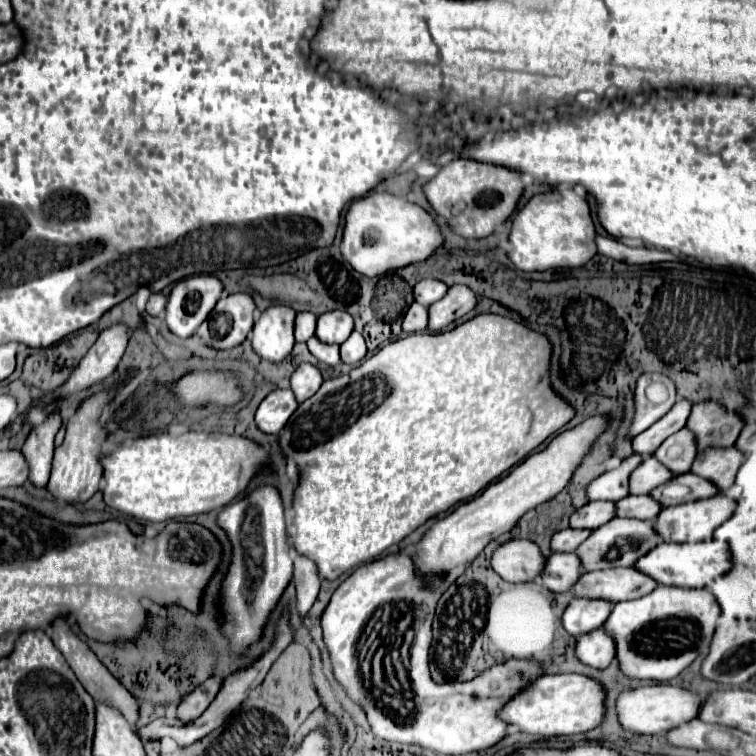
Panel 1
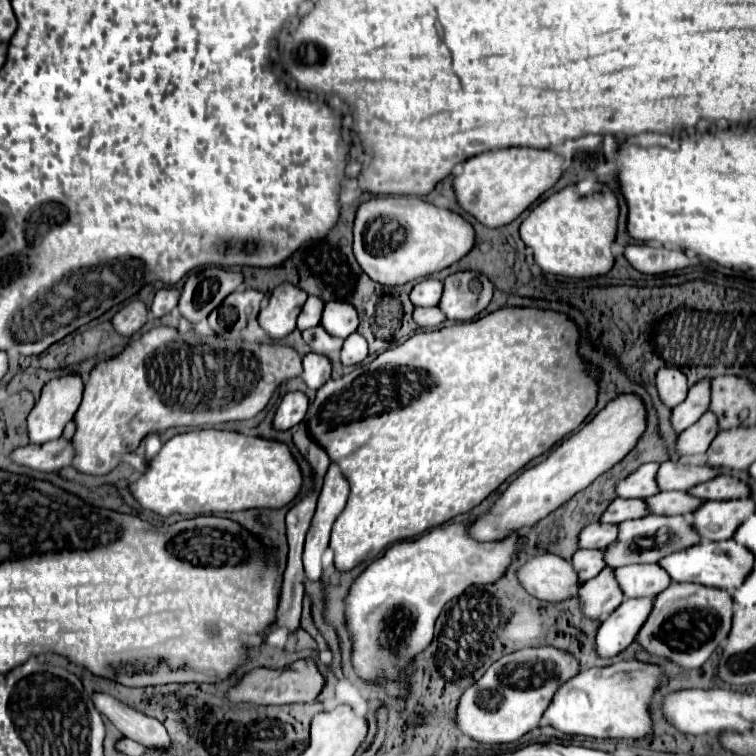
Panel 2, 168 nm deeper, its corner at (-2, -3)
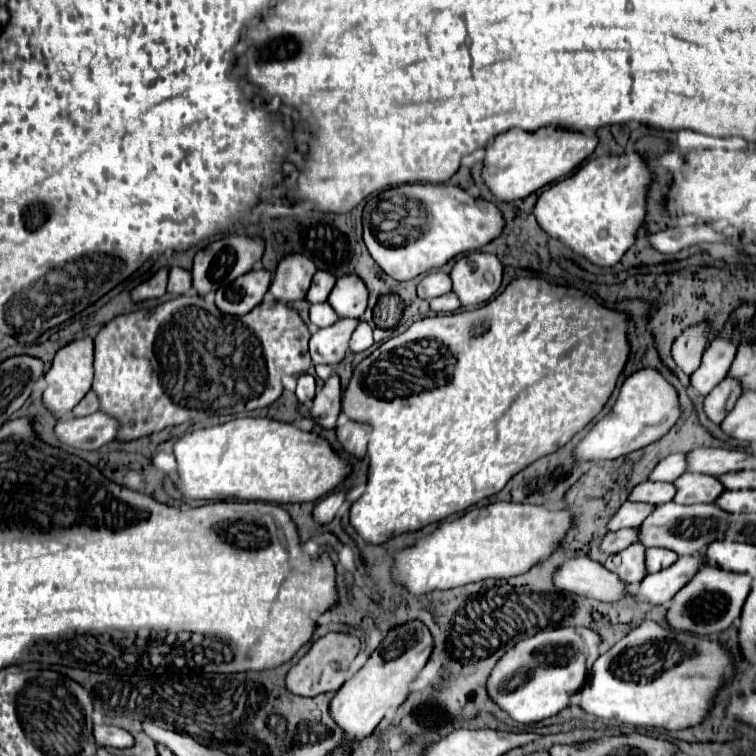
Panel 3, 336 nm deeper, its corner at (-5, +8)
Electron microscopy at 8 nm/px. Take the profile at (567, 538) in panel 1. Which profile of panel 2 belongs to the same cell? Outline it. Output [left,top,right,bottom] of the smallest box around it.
[580,524,618,548]

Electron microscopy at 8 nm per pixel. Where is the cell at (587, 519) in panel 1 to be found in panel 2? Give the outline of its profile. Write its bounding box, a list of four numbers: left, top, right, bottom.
[600,498,650,524]

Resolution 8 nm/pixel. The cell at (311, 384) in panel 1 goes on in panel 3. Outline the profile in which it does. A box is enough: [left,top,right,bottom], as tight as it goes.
[309,319,357,365]

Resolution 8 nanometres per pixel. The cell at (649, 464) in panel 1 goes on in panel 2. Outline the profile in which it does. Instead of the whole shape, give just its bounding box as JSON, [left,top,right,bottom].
[658,460,718,490]

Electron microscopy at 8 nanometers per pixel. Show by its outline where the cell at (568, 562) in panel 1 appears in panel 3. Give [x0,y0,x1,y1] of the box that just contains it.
[601,529,637,557]

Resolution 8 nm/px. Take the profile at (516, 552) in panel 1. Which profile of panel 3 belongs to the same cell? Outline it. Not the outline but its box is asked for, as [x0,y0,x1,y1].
[553,557,629,603]

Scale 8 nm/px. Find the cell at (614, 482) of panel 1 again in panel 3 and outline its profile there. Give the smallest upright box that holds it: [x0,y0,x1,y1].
[649,453,685,481]

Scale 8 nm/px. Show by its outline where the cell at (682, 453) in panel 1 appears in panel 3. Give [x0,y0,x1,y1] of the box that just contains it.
[703,377,741,425]

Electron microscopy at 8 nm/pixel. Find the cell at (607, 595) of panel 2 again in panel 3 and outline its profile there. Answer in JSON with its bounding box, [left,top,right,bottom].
[605,543,645,585]

